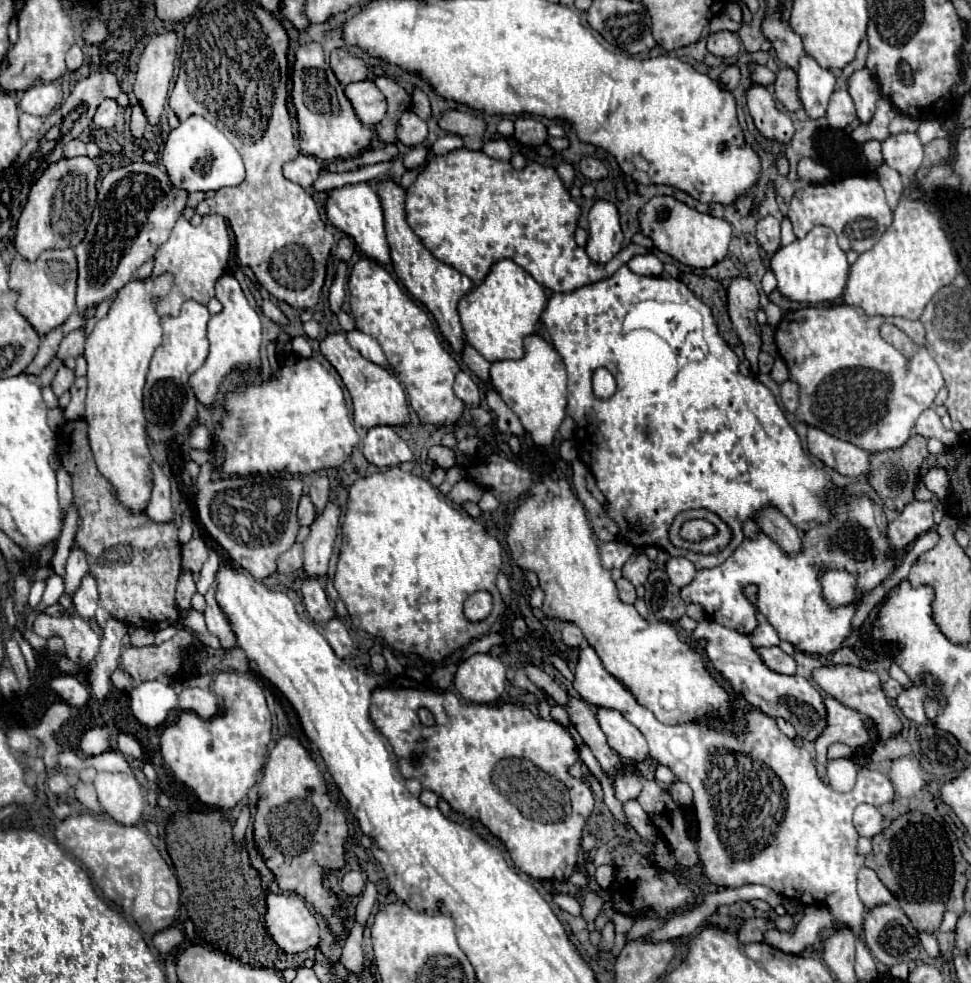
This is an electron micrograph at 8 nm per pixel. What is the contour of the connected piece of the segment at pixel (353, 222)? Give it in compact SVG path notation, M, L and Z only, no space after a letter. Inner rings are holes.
M368 183L344 185L340 189L330 191L330 195L326 199L326 215L338 229L342 229L346 235L350 235L356 241L356 245L360 247L360 251L364 251L370 259L374 259L382 265L392 263L388 241L386 241L382 203L380 203L380 197L372 191L372 187Z

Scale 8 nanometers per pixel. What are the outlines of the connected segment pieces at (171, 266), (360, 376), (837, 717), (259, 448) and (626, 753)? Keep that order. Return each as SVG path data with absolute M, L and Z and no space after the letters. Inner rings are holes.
M206 215L202 217L202 223L198 227L190 225L190 221L180 219L176 227L172 229L172 235L164 245L156 251L156 265L152 275L160 275L164 271L174 273L174 287L172 291L158 303L160 315L172 315L176 317L180 313L180 307L184 301L194 299L202 305L208 305L208 301L214 297L214 283L216 279L225 273L232 242L228 233L226 221L220 215Z
M328 335L320 341L322 355L332 363L332 367L342 377L346 389L350 391L352 403L354 403L354 423L362 429L372 429L378 425L388 427L406 427L410 423L408 417L408 403L402 383L384 367L374 365L372 361L364 359L360 351L356 351L344 335Z
M834 697L824 699L826 711L828 711L828 727L822 737L816 739L816 761L818 761L818 771L820 779L828 784L828 775L826 774L827 749L830 743L846 743L846 745L860 745L864 747L870 741L868 727L864 723L864 717L836 701Z
M286 357L280 365L278 379L270 379L262 385L248 385L226 395L226 415L220 431L214 437L226 449L226 461L222 471L226 475L255 475L271 473L274 469L286 469L294 475L312 473L312 469L338 467L338 461L346 461L358 443L356 429L348 417L344 395L336 379L314 359Z
M598 709L596 717L608 739L608 745L624 761L638 765L648 759L648 743L646 743L644 735L634 725L630 725L618 711Z

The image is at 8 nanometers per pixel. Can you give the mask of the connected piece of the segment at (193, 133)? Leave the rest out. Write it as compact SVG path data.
M192 115L168 133L162 149L162 163L170 175L170 181L188 193L194 191L216 191L220 187L240 185L244 181L244 163L226 139L226 135L200 115Z

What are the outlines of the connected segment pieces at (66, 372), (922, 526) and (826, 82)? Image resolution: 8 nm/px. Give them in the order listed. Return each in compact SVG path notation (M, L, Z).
M60 367L50 387L52 387L54 395L56 395L56 397L60 397L62 393L66 393L66 391L70 389L70 385L72 385L72 383L74 383L74 371L72 371L72 369L68 369L68 367Z
M912 501L904 511L888 525L888 539L894 549L904 549L916 541L922 533L934 527L934 503Z
M810 55L800 57L796 73L798 73L798 93L808 117L812 119L824 117L828 99L836 85L836 77L828 69L822 69Z

